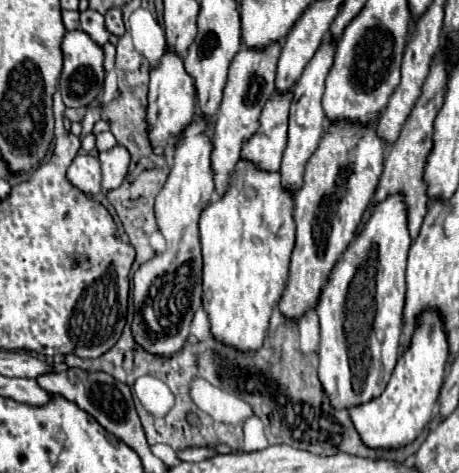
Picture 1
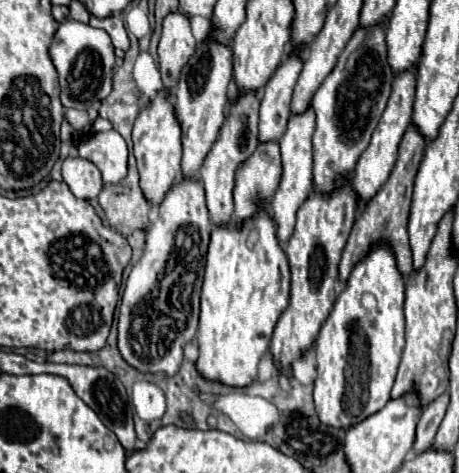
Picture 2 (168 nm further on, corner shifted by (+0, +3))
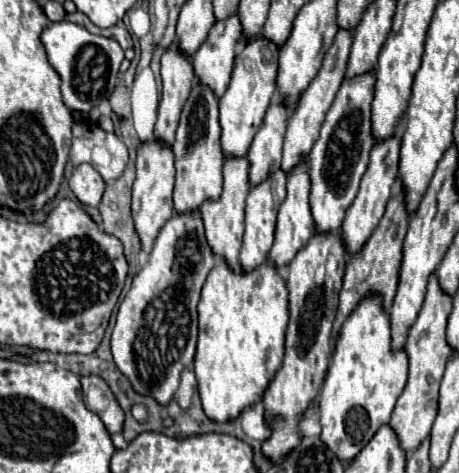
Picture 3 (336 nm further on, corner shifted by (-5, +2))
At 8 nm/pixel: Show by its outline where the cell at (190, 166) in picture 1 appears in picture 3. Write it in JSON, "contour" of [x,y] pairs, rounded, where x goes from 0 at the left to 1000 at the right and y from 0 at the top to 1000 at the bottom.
{"contour":[[[434,444],[381,448],[338,507],[325,558],[290,588],[285,613],[259,647],[242,706],[246,761],[303,833],[333,837],[346,854],[377,841],[399,778],[420,770],[434,702],[429,643],[468,550],[460,520],[451,520]]]}

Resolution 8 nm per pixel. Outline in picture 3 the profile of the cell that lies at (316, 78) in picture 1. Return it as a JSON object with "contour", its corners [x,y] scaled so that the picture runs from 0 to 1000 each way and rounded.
{"contour":[[[660,330],[651,338],[651,347],[643,355],[630,359],[630,381],[625,381],[625,419],[608,440],[608,457],[603,457],[603,486],[599,486],[599,516],[586,533],[586,550],[595,554],[595,562],[617,562],[630,558],[643,537],[673,512],[673,503],[682,499],[682,457],[678,457],[678,440],[673,440],[673,406],[678,406],[678,376],[669,368],[669,330]]]}

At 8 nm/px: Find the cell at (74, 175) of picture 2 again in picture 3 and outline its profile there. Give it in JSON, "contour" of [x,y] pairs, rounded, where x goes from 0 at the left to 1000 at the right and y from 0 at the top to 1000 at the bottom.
{"contour":[[[176,347],[159,359],[159,368],[150,376],[150,397],[159,402],[159,410],[168,414],[168,423],[176,431],[211,436],[224,414],[229,385],[198,347]]]}

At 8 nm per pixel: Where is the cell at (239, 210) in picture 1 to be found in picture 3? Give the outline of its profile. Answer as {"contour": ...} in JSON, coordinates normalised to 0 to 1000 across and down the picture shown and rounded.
{"contour":[[[477,545],[451,584],[434,638],[434,723],[425,748],[425,795],[447,875],[468,892],[495,892],[525,875],[529,863],[569,846],[586,803],[617,761],[621,693],[630,681],[630,613],[603,567],[582,550],[556,571],[503,571],[490,545]]]}

